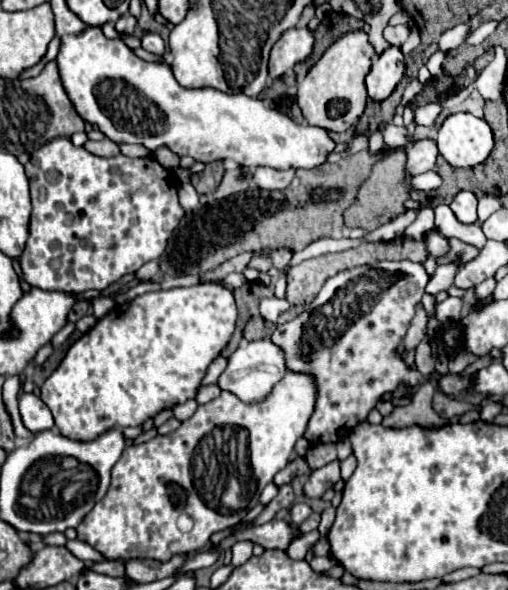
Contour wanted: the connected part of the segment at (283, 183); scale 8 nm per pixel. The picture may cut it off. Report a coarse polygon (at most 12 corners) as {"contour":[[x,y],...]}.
{"contour":[[257,167],[253,183],[261,189],[285,189],[295,169]]}

